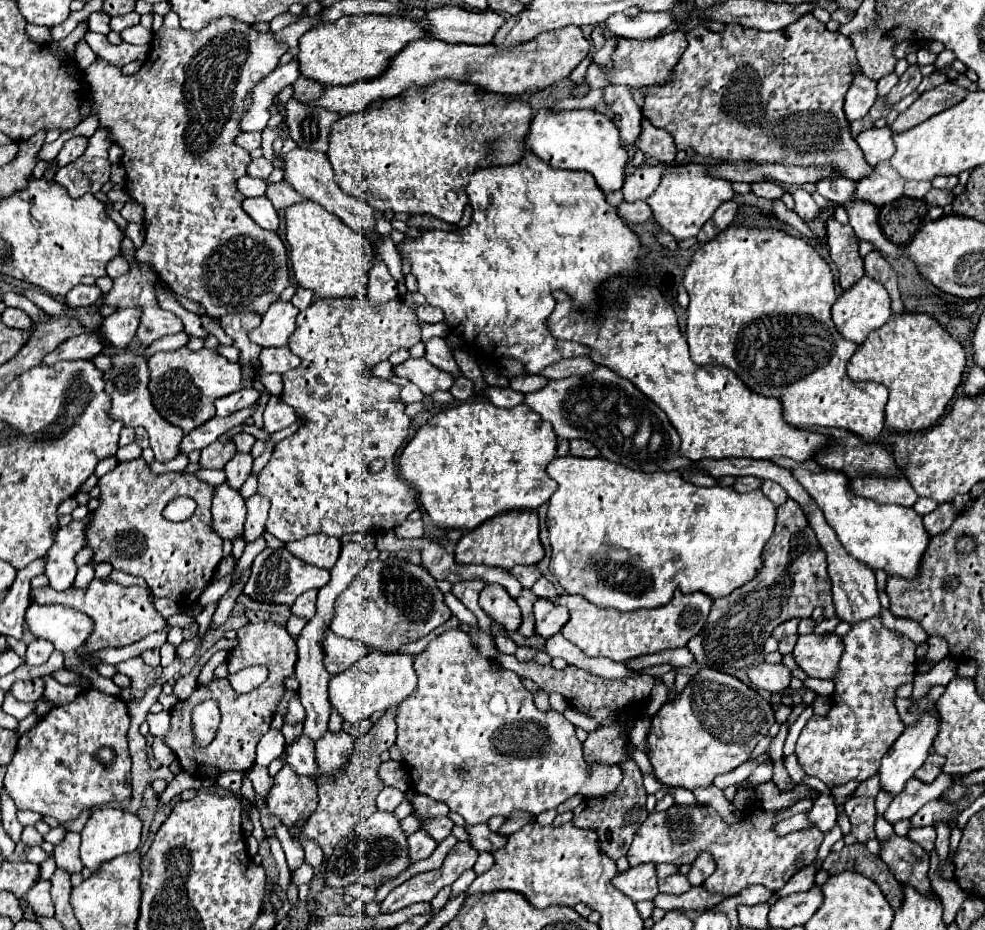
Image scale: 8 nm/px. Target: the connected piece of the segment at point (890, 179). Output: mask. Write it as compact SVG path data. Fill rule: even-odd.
M879 162L869 176L857 182L855 196L875 206L885 206L903 194L903 184L905 178L899 172L895 172L893 166L889 166L889 162Z

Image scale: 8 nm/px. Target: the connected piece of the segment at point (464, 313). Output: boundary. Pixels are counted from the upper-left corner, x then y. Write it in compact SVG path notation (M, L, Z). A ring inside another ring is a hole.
M529 148L525 150L523 158L515 164L509 166L477 166L477 170L471 174L471 180L465 188L465 194L469 198L469 204L473 208L473 216L471 222L461 228L461 230L453 230L453 232L443 232L443 230L419 230L419 238L405 238L403 242L397 244L397 252L401 254L403 260L407 260L411 264L411 274L417 278L419 284L419 292L427 298L427 304L437 306L445 312L445 322L463 336L463 340L467 342L469 350L483 350L485 354L489 354L495 360L501 360L503 356L509 358L517 358L525 364L525 372L527 374L537 374L541 372L545 366L559 362L561 358L575 358L575 356L587 356L589 350L581 344L569 342L569 340L555 340L547 328L547 318L553 312L555 306L555 298L553 298L553 290L565 290L567 294L571 294L577 302L577 308L581 312L593 312L597 308L597 298L595 298L595 290L599 288L601 282L607 280L607 276L611 274L631 274L633 278L643 278L643 268L641 262L637 258L639 254L639 238L637 234L627 228L627 224L619 218L617 208L609 206L605 202L605 194L603 190L599 190L595 178L591 178L591 174L587 172L573 172L573 170L555 170L551 168L547 162L543 162L541 158L537 158Z

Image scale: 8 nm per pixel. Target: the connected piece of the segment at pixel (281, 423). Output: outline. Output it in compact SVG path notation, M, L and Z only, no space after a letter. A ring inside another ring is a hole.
M271 396L269 404L267 404L265 412L263 412L263 418L265 418L263 430L269 432L269 434L273 434L273 432L279 432L279 430L287 428L289 424L293 424L293 422L297 420L297 414L295 414L295 410L293 410L289 404L285 404L281 398Z

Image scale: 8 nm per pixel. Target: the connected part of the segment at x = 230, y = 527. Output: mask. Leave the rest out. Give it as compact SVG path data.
M221 484L215 488L213 506L211 506L211 528L223 540L243 538L247 506L237 490L229 484Z

